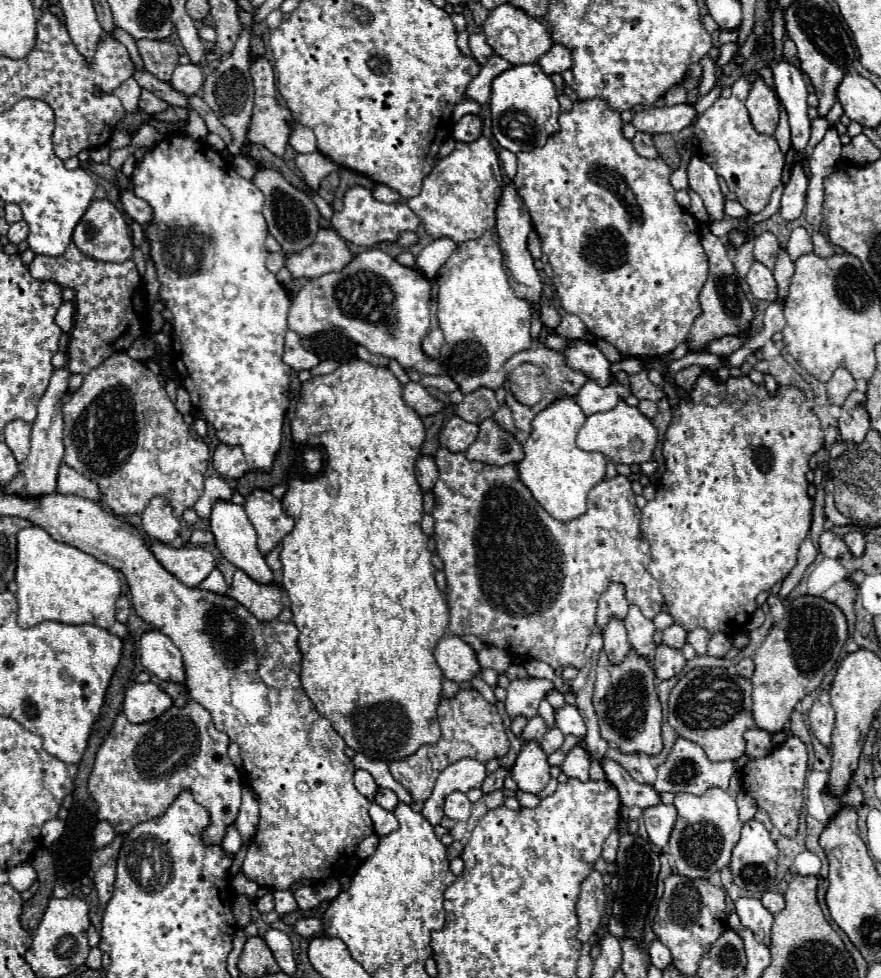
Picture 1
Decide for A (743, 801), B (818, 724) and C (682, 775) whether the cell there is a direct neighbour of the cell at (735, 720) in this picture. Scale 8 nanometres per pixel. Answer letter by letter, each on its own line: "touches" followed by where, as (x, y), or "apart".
A: apart
B: apart
C: touches (703, 750)

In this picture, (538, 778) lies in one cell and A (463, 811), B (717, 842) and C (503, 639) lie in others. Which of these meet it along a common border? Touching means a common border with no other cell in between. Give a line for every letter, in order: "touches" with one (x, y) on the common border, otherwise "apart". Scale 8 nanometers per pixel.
A: apart
B: apart
C: apart

